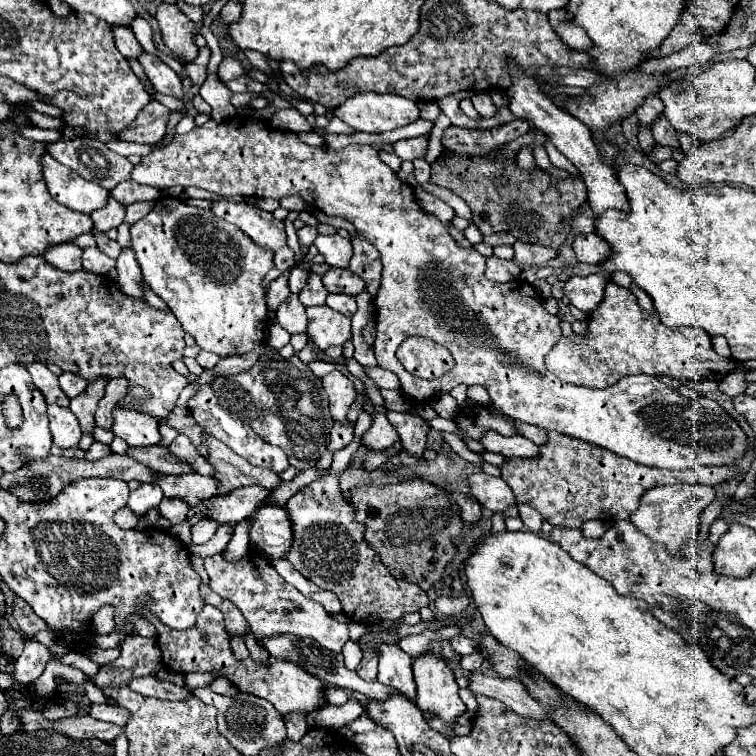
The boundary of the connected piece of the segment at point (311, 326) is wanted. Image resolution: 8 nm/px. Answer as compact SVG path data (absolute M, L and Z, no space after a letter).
M308 307L308 337L316 343L318 349L326 351L332 345L344 345L352 339L350 317L332 311L330 307Z

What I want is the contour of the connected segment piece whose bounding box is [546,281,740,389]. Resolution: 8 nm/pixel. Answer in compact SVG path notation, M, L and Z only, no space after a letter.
M610 281L606 291L604 291L602 303L588 317L586 335L580 337L580 335L574 333L572 337L562 337L552 347L552 351L546 355L546 367L556 377L564 379L566 383L584 385L584 387L592 387L592 389L602 389L602 387L608 387L614 381L618 381L626 375L634 375L634 373L668 375L668 377L676 377L680 381L702 381L702 379L722 381L728 373L732 373L740 365L734 365L734 361L730 357L720 357L712 349L708 333L704 333L696 327L664 327L664 323L660 323L660 319L658 319L658 313L644 311L636 303L636 297L626 287L620 287L620 285Z

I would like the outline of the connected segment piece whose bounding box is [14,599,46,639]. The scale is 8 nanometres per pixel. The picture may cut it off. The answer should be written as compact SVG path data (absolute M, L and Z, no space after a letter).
M16 599L16 601L14 601L14 613L16 613L14 617L16 617L18 625L20 625L22 635L26 635L28 639L30 639L36 631L46 629L46 627L44 627L44 621L40 621L40 619L34 615L32 607L28 607L28 603L24 603L22 599Z

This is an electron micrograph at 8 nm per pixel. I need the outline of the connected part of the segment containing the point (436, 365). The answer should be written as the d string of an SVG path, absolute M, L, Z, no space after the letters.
M412 337L400 345L400 363L416 377L436 379L452 369L452 355L430 339Z

